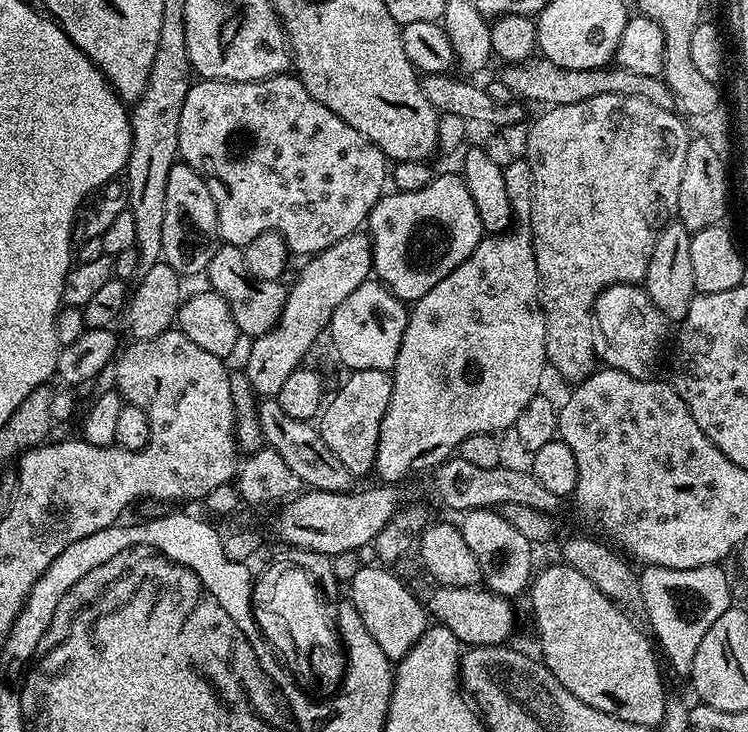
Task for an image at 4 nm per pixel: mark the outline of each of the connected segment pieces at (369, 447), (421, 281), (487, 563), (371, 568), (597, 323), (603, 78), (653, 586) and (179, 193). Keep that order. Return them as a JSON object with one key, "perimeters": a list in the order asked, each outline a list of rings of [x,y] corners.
{"perimeters":[[[[358,370],[349,377],[337,390],[336,397],[323,405],[318,416],[318,431],[322,442],[334,450],[342,466],[346,466],[353,477],[360,478],[376,467],[378,434],[382,430],[382,418],[386,418],[386,406],[390,406],[392,378],[382,370]]],[[[437,175],[430,186],[409,192],[389,191],[381,196],[368,215],[366,231],[372,238],[372,266],[375,279],[405,302],[422,298],[450,270],[472,253],[485,235],[478,218],[478,206],[470,198],[463,175]]],[[[474,508],[463,513],[458,527],[462,538],[466,538],[466,546],[478,558],[478,566],[482,566],[483,583],[488,591],[495,592],[497,596],[516,598],[520,591],[529,587],[534,576],[532,568],[533,541],[526,538],[519,530],[514,530],[506,518],[500,516],[499,511],[491,508]]],[[[365,563],[354,575],[350,583],[350,599],[358,610],[358,618],[362,618],[366,630],[370,630],[370,638],[378,642],[382,654],[386,654],[390,661],[399,662],[430,627],[430,616],[421,597],[419,600],[392,570],[372,564]]],[[[639,283],[615,284],[596,299],[594,328],[604,339],[598,356],[609,368],[617,368],[639,380],[649,379],[660,360],[660,347],[664,344],[664,315],[654,306],[647,291]]],[[[539,57],[526,63],[507,65],[502,70],[500,82],[510,89],[515,97],[525,101],[544,102],[546,106],[582,102],[586,98],[594,98],[598,94],[641,96],[643,100],[654,102],[654,106],[659,108],[671,109],[674,104],[672,92],[660,76],[634,74],[619,66],[605,66],[590,70],[566,70],[555,66],[544,57]]],[[[649,565],[639,575],[647,623],[652,626],[655,641],[661,644],[663,657],[665,654],[678,674],[691,673],[694,655],[706,631],[732,606],[728,578],[722,569],[712,565],[680,571]]],[[[176,162],[166,183],[166,204],[162,225],[163,263],[170,265],[181,277],[207,273],[216,249],[220,247],[220,228],[216,203],[202,178],[192,167]]]]}

